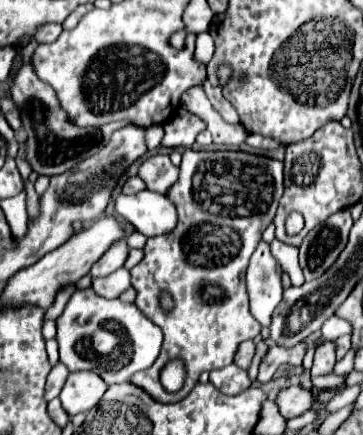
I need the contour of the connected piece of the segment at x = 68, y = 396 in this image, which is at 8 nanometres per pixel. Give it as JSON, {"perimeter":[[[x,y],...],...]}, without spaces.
{"perimeter":[[[71,372],[59,394],[59,400],[69,416],[91,410],[107,390],[107,384],[95,372]]]}

